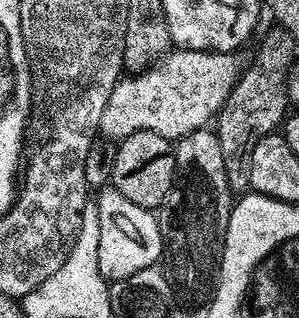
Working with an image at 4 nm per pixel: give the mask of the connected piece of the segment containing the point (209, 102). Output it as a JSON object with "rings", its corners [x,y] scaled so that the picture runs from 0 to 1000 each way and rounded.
{"rings":[[[569,157],[512,208],[395,255],[371,305],[358,305],[358,343],[344,343],[334,421],[368,443],[401,443],[438,418],[502,412],[532,418],[532,431],[548,437],[589,443],[645,412],[696,403],[706,377],[763,318],[766,296],[806,239],[813,211],[806,198],[793,201],[793,179],[789,170],[759,160]]]}

